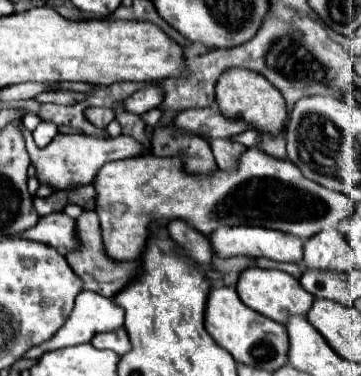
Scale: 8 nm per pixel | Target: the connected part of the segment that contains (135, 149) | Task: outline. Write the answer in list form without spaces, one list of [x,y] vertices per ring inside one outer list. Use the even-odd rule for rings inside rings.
[[[23,122],[19,124],[19,130],[25,138],[25,146],[27,146],[31,162],[37,170],[39,182],[51,184],[55,190],[65,190],[71,184],[91,184],[103,164],[107,164],[111,160],[125,160],[125,158],[145,154],[145,146],[141,142],[137,142],[131,136],[123,136],[123,134],[117,138],[107,138],[107,140],[91,138],[91,136],[83,136],[83,134],[57,134],[49,146],[37,148],[31,132],[23,126]]]

